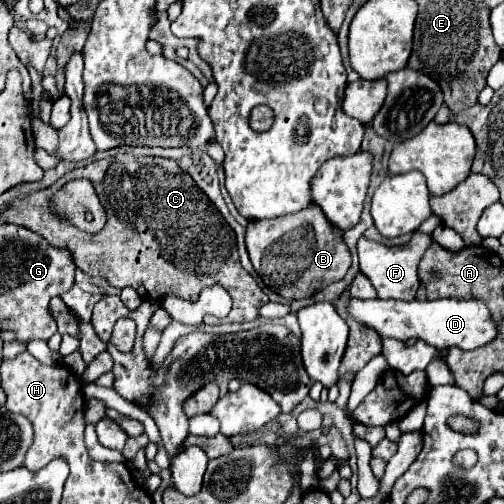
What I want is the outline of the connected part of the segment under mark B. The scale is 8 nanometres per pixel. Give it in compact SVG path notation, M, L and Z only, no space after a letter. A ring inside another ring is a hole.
M317 204L273 220L251 220L245 242L255 272L273 292L287 300L313 296L331 282L339 282L351 266L343 230L337 230Z

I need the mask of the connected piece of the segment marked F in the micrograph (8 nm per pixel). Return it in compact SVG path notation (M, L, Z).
M415 230L411 240L403 246L385 246L367 238L359 238L357 252L359 252L359 262L361 262L361 272L371 280L373 288L377 290L377 298L415 300L417 288L421 284L417 278L417 264L431 242L433 242L431 234L425 234L421 230Z

